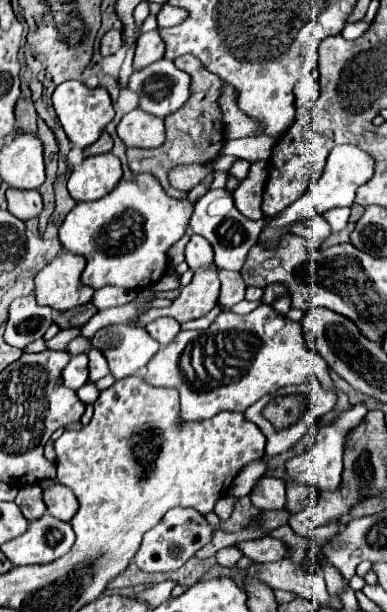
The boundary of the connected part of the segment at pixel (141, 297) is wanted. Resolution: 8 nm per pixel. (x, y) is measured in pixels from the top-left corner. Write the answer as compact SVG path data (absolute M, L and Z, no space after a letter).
M139 292L137 298L125 306L119 308L107 308L107 310L99 310L97 316L93 316L93 320L89 320L89 324L85 324L85 328L81 328L81 336L83 338L91 338L99 328L103 326L111 326L111 324L121 324L121 322L129 322L135 312L137 312L137 304L145 302L147 298L153 298L153 292Z

